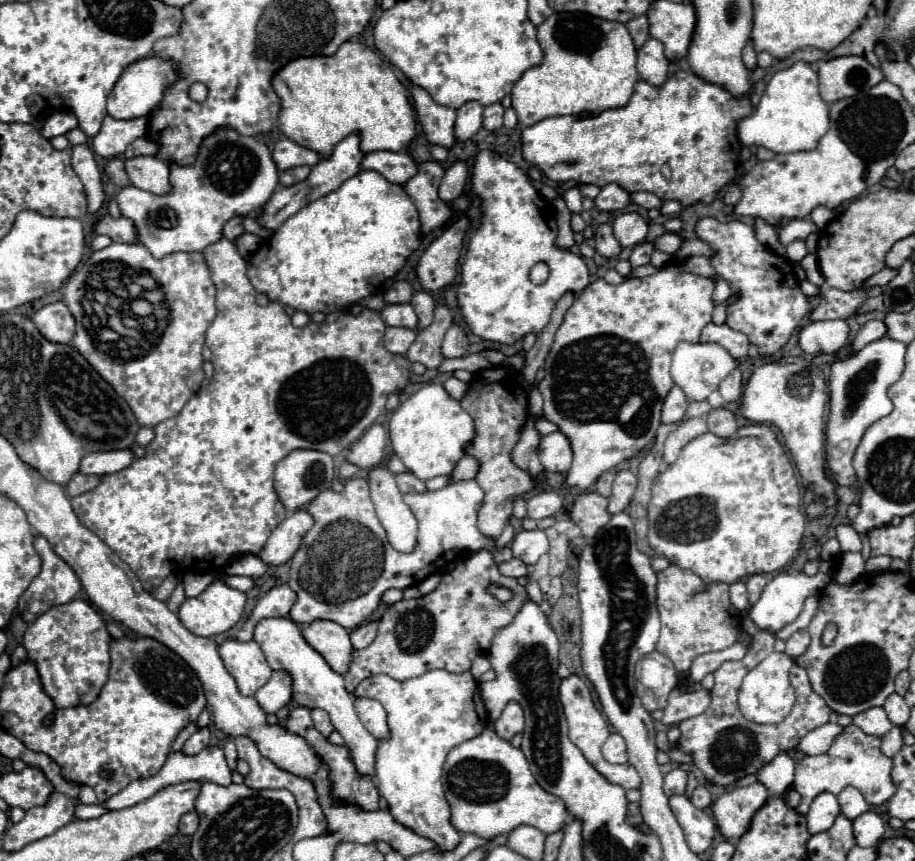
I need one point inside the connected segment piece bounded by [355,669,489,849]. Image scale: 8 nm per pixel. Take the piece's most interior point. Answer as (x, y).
(427, 717)

